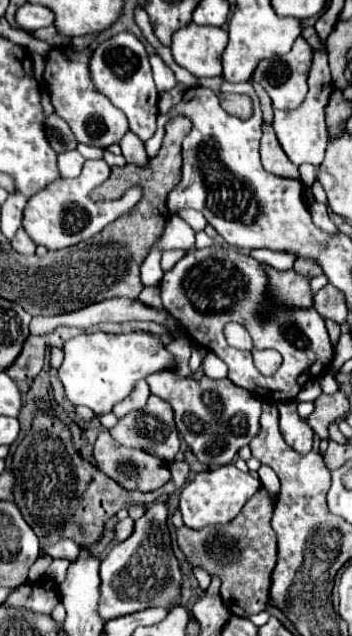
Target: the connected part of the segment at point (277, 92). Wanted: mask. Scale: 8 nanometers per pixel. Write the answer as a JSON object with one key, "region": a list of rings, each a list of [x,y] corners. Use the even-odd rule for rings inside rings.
{"region":[[[299,36],[295,40],[291,52],[287,52],[285,56],[279,56],[279,58],[263,60],[259,64],[259,68],[255,70],[253,80],[259,82],[267,90],[269,98],[273,100],[273,108],[295,110],[303,104],[303,100],[307,96],[307,76],[311,70],[311,62],[313,62],[313,48],[309,46],[309,42],[303,36]]]}

